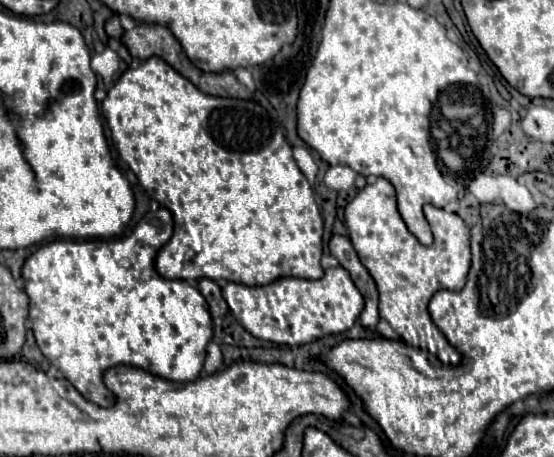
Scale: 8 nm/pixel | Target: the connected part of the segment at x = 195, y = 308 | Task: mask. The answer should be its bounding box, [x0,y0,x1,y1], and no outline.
[22,209,212,407]

